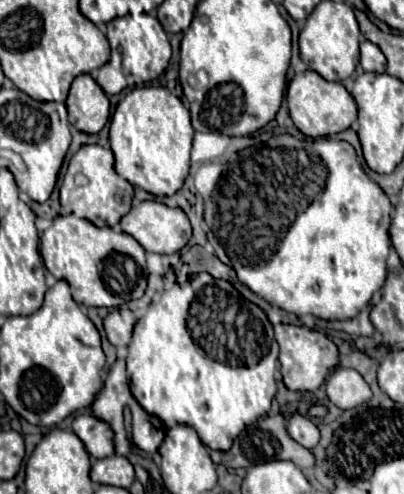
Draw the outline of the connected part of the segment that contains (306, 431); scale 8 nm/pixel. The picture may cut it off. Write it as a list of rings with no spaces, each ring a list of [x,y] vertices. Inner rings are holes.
[[[292,414],[288,418],[288,434],[298,442],[302,444],[304,448],[314,448],[320,440],[320,430],[318,426],[312,422],[312,418],[308,416],[302,416],[302,414]]]

